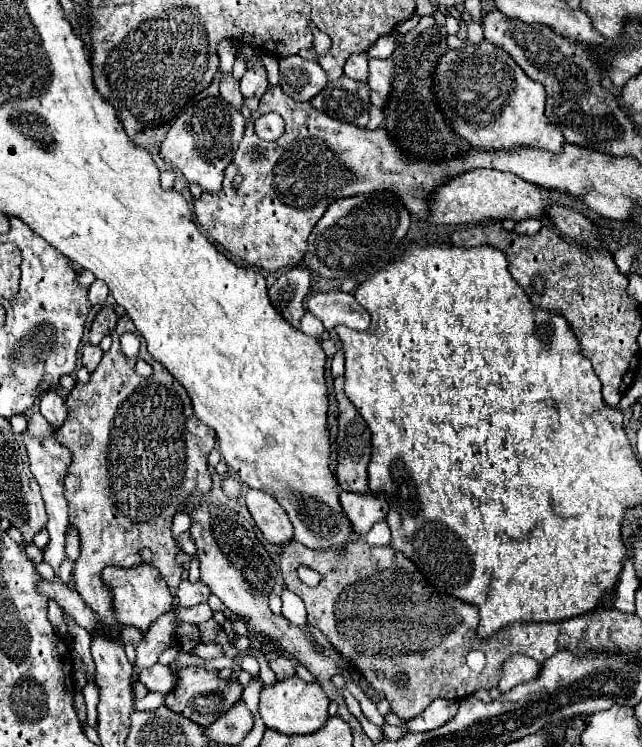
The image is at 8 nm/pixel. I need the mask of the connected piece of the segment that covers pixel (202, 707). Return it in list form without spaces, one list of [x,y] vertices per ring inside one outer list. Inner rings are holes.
[[[185,667],[179,671],[179,685],[173,693],[165,697],[165,705],[175,711],[185,715],[187,719],[199,723],[201,727],[209,727],[223,711],[229,711],[243,695],[243,685],[239,681],[229,681],[221,679],[217,671],[207,671],[205,667]]]

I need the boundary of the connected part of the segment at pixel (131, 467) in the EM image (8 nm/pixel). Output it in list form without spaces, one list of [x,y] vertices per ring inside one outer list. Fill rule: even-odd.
[[[123,315],[111,333],[113,345],[103,355],[97,369],[91,373],[91,379],[87,383],[77,383],[69,393],[67,397],[67,407],[71,409],[69,417],[63,423],[63,427],[55,433],[57,441],[73,451],[73,463],[65,479],[69,523],[77,527],[81,535],[81,555],[75,561],[73,581],[83,601],[93,611],[97,611],[99,619],[103,619],[103,623],[107,625],[115,625],[115,617],[111,611],[111,591],[107,591],[107,585],[101,579],[101,571],[107,565],[121,568],[134,567],[134,564],[139,564],[141,561],[139,557],[141,547],[147,547],[155,553],[153,565],[159,569],[163,579],[167,579],[167,585],[175,595],[181,583],[183,567],[175,563],[175,555],[179,553],[179,549],[169,531],[171,519],[175,513],[181,511],[181,507],[191,495],[203,497],[209,493],[211,475],[207,471],[207,455],[215,445],[213,443],[215,431],[211,431],[211,427],[207,427],[195,417],[187,391],[171,373],[167,373],[167,369],[161,363],[157,363],[149,355],[143,339],[141,339],[139,357],[135,357],[135,361],[121,353],[119,337],[127,331],[135,333],[141,339],[129,315]],[[137,359],[143,359],[153,367],[153,375],[149,379],[143,379],[135,373]],[[167,441],[205,441],[207,447],[169,447],[165,445]]]

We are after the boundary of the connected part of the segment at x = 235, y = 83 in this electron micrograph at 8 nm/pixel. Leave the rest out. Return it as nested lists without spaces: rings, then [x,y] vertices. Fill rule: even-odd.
[[[221,73],[221,87],[219,93],[225,101],[229,101],[235,109],[243,105],[243,95],[239,91],[239,79],[233,77],[233,73]]]

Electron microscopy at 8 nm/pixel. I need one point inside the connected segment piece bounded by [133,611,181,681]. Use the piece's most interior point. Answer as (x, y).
(157, 640)

